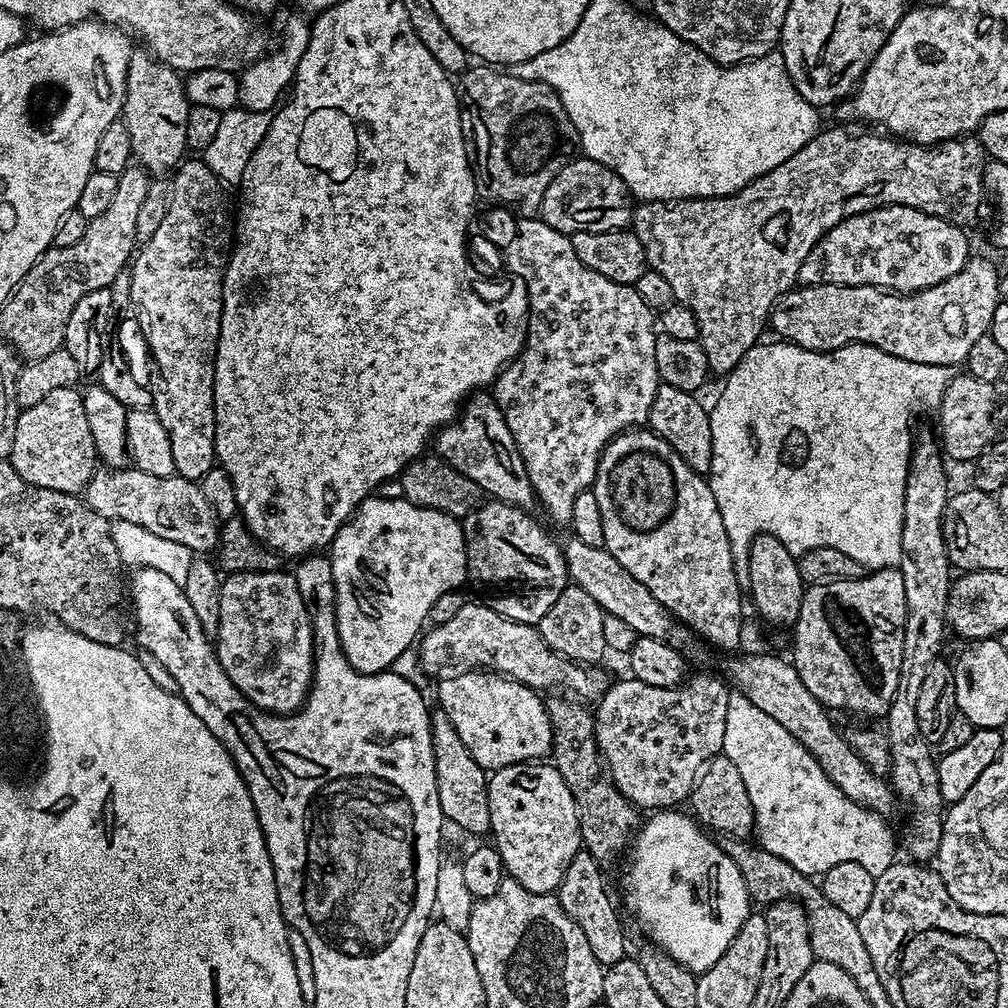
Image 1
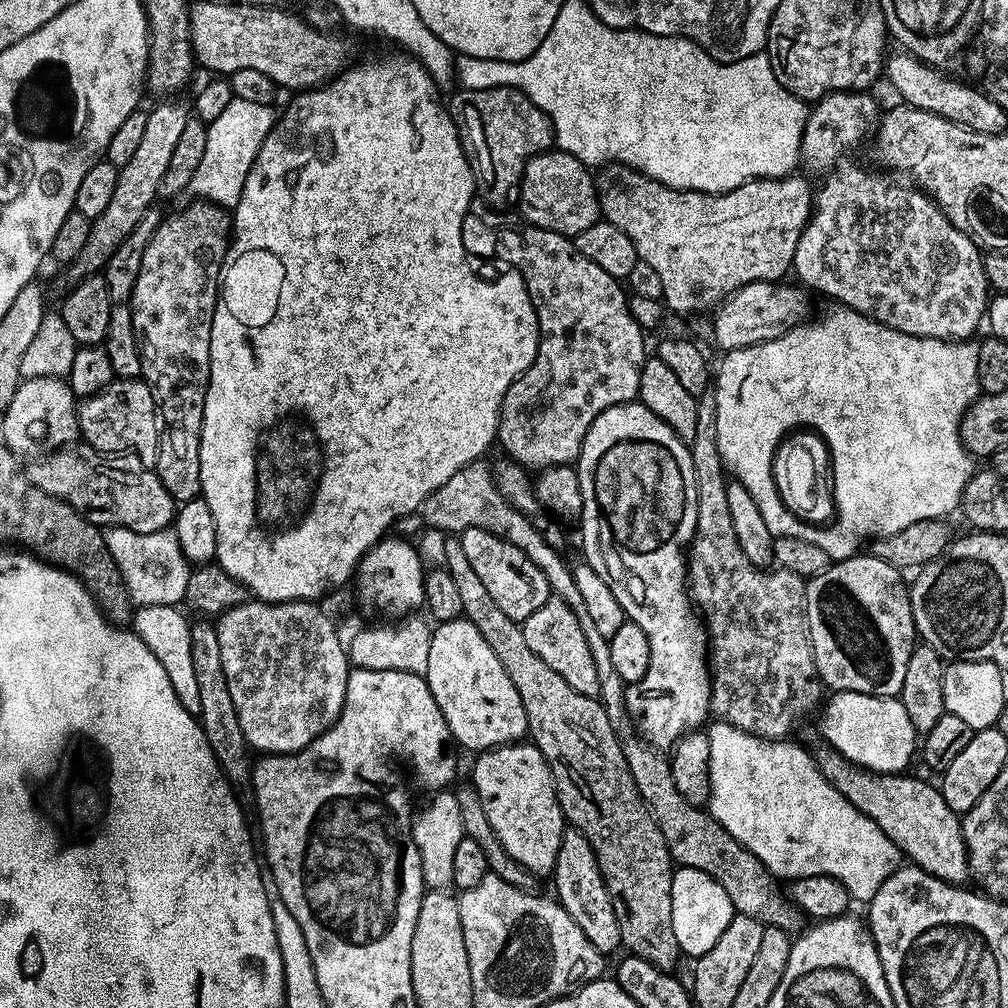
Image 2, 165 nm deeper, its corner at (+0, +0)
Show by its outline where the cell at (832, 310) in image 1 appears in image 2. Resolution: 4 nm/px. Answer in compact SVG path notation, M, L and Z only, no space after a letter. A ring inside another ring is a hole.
M755 280L725 298L723 304L715 309L716 317L712 320L712 336L720 350L733 352L735 348L773 340L809 319L809 293L803 287L791 288L784 283L788 282Z

